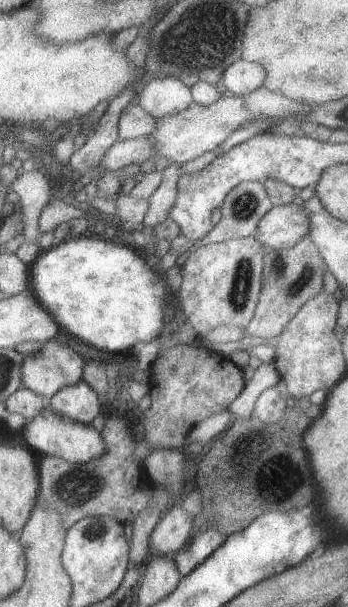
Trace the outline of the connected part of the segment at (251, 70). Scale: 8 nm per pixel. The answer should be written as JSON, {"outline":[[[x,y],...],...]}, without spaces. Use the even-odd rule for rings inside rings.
{"outline":[[[240,59],[225,69],[222,79],[229,93],[244,95],[261,88],[267,75],[265,66]]]}

